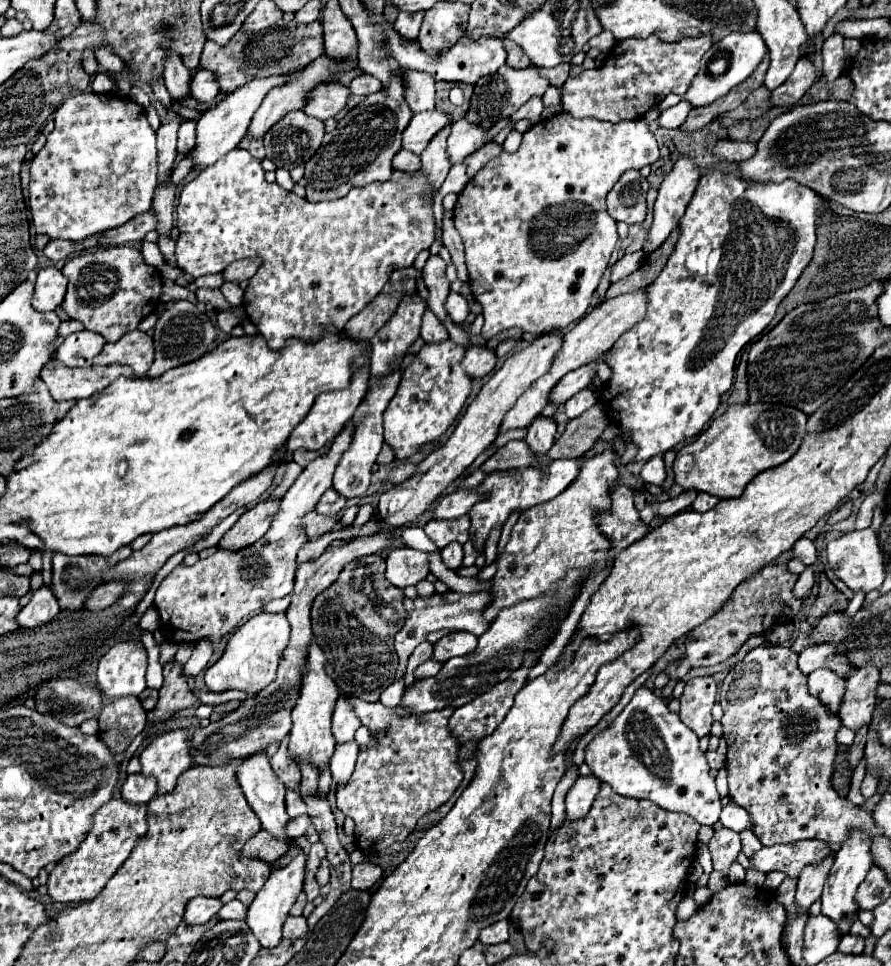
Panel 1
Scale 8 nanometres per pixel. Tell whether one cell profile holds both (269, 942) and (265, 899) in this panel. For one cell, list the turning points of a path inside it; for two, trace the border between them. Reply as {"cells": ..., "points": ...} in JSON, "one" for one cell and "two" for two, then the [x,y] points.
{"cells":"one","points":[[270,921]]}

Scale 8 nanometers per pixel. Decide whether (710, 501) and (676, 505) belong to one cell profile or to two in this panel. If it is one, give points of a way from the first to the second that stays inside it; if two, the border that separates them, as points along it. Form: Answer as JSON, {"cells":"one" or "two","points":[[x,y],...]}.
{"cells":"two","points":[[691,510],[692,503],[698,496],[698,492]]}

